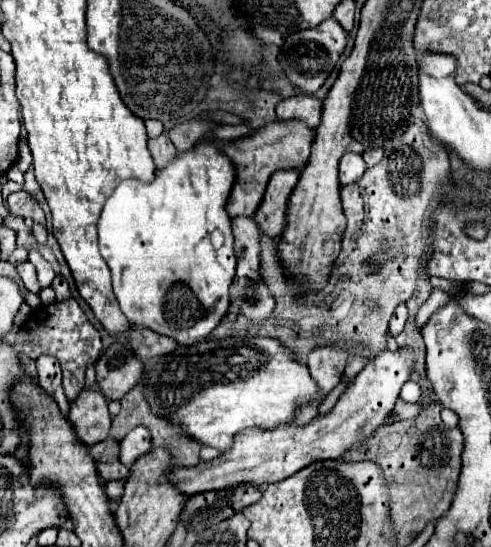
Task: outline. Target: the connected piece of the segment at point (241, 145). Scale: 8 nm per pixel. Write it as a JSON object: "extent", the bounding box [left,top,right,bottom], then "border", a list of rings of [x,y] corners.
{"extent":[223,121,315,217],"border":[[[273,121],[247,137],[225,143],[223,153],[235,165],[235,183],[227,201],[229,217],[237,217],[237,215],[251,217],[263,199],[269,177],[275,171],[305,167],[309,161],[313,139],[315,139],[315,129],[309,129],[303,121]]]}

